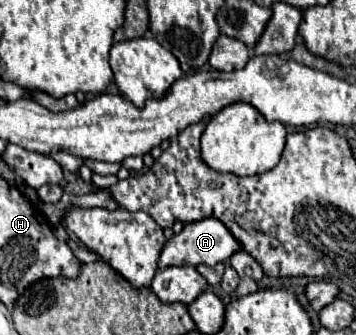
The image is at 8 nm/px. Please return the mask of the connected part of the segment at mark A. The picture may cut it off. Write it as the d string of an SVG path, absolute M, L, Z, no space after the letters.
M209 217L209 219L201 219L201 221L193 221L193 223L183 225L181 233L173 235L165 243L157 265L159 265L159 269L173 267L173 265L193 265L193 267L197 267L201 263L217 265L217 263L229 261L229 257L233 253L237 253L239 249L241 249L241 245L235 241L235 237L231 237L231 233L227 233L227 227L219 219Z

